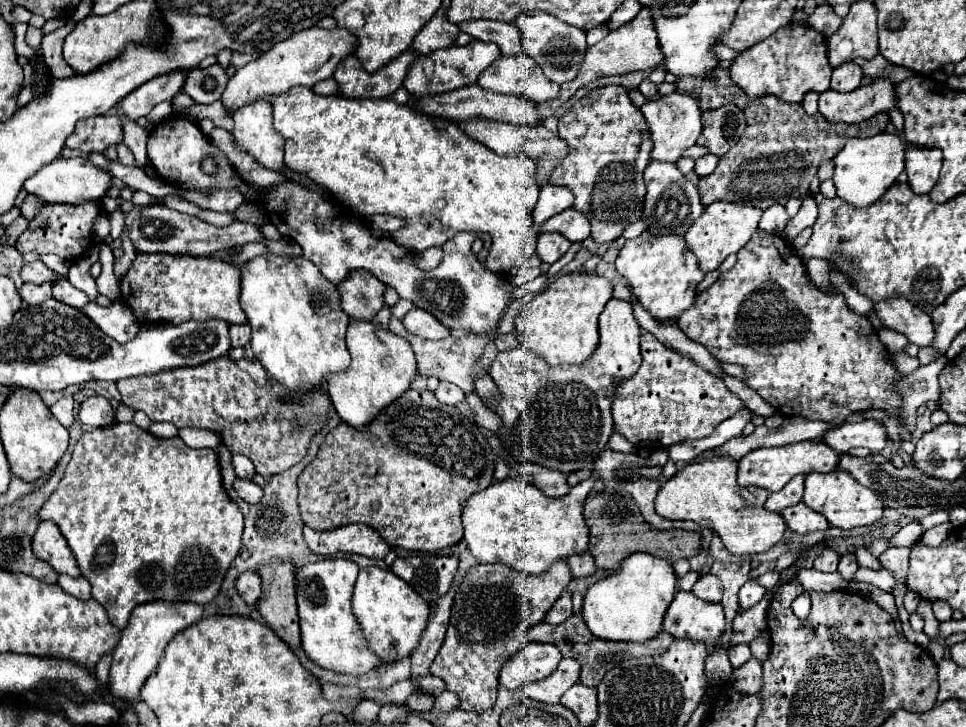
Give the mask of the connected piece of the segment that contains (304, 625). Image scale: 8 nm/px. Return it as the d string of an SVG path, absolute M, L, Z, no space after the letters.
M348 558L318 560L298 568L296 572L296 602L300 616L302 648L318 666L344 672L364 674L380 665L381 660L370 652L350 610L352 588L358 578L358 564Z

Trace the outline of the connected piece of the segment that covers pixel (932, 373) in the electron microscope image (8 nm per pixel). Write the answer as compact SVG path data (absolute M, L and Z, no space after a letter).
M948 358L934 360L932 364L920 366L914 374L908 374L902 378L898 388L902 390L904 396L904 406L900 412L900 420L906 422L908 430L914 432L916 426L916 408L922 406L924 402L938 402L940 396L940 386L938 386L938 376L940 370L944 370Z

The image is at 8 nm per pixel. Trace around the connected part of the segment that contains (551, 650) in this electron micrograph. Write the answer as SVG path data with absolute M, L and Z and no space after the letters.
M526 642L512 658L508 658L504 668L500 670L500 684L510 690L522 688L530 682L550 676L560 660L562 654L558 646Z

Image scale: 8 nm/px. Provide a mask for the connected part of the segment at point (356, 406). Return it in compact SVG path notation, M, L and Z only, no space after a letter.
M352 322L346 332L346 344L352 364L348 370L328 378L328 396L338 416L348 426L366 430L384 406L390 406L396 398L400 398L400 394L410 390L410 384L418 374L416 358L406 338L400 338L384 328L376 328L372 322Z

